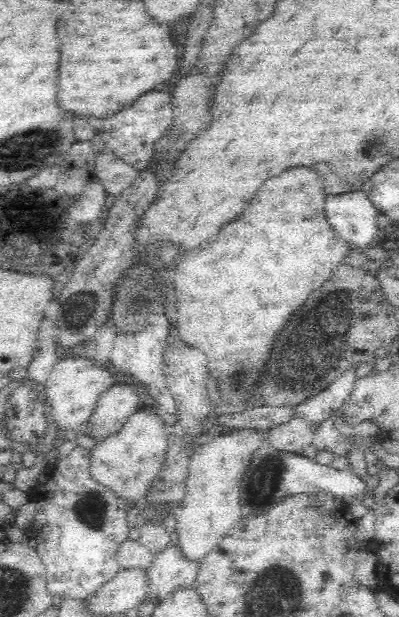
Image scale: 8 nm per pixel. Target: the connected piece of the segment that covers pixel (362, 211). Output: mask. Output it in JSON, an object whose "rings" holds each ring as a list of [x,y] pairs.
{"rings":[[[361,189],[324,198],[326,221],[342,241],[357,249],[375,242],[379,210]]]}

